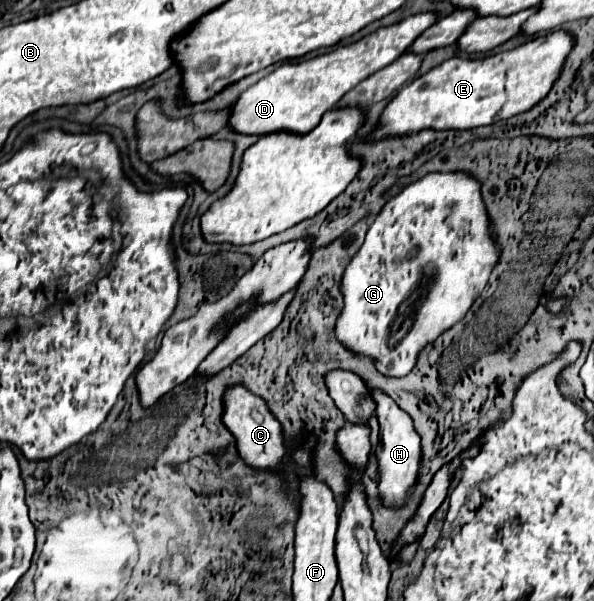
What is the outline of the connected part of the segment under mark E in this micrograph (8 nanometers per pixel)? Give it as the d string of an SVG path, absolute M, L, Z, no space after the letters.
M553 30L507 52L481 58L453 56L431 68L427 74L415 78L393 96L381 114L381 126L373 132L373 140L403 136L425 128L469 130L527 112L537 106L545 94L549 94L561 76L561 64L565 64L565 58L573 46L573 34Z

